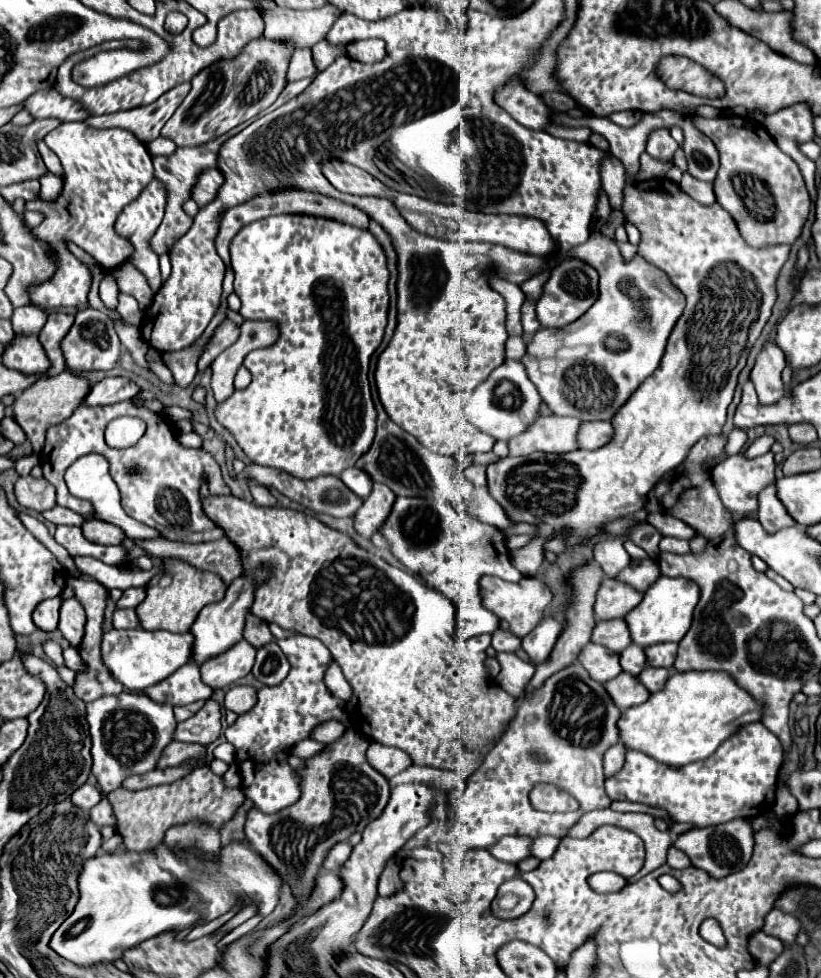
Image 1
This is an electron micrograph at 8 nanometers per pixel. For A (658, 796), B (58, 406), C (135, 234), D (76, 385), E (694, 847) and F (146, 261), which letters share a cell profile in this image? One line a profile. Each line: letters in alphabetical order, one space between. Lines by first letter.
A
B D
C F
E

